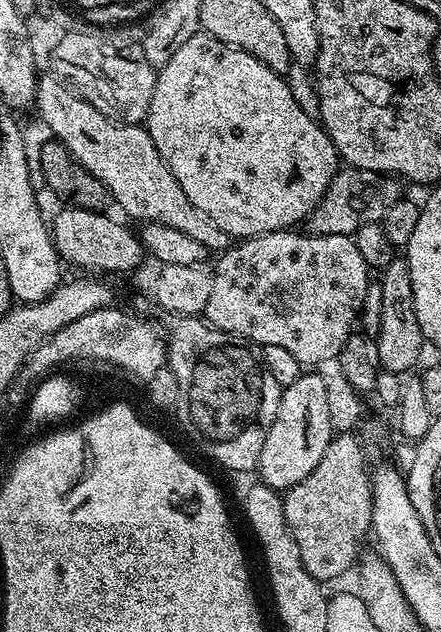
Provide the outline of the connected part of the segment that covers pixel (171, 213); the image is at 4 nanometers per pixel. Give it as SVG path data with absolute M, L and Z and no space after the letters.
M52 74L42 75L37 82L37 94L35 97L35 109L41 115L41 120L50 128L52 135L64 146L72 156L79 161L91 174L95 174L95 178L99 178L99 182L103 182L103 186L107 186L107 190L111 190L114 205L119 209L122 208L129 216L134 216L137 222L148 222L150 224L162 224L163 226L171 226L174 230L179 230L183 234L188 234L191 238L196 238L198 242L203 242L203 246L209 249L210 253L220 254L230 247L231 238L223 230L219 230L219 226L215 226L212 218L207 218L207 214L203 214L203 210L199 210L195 206L191 206L191 198L187 198L187 194L183 194L183 186L179 186L179 182L175 182L175 174L171 174L169 167L163 162L163 158L159 154L159 150L155 150L155 142L151 142L148 131L144 127L136 124L118 124L116 120L108 120L103 114L99 114L99 110L95 110L95 106L91 106L91 102L87 102L82 96L77 95L68 84L62 82L58 77Z

